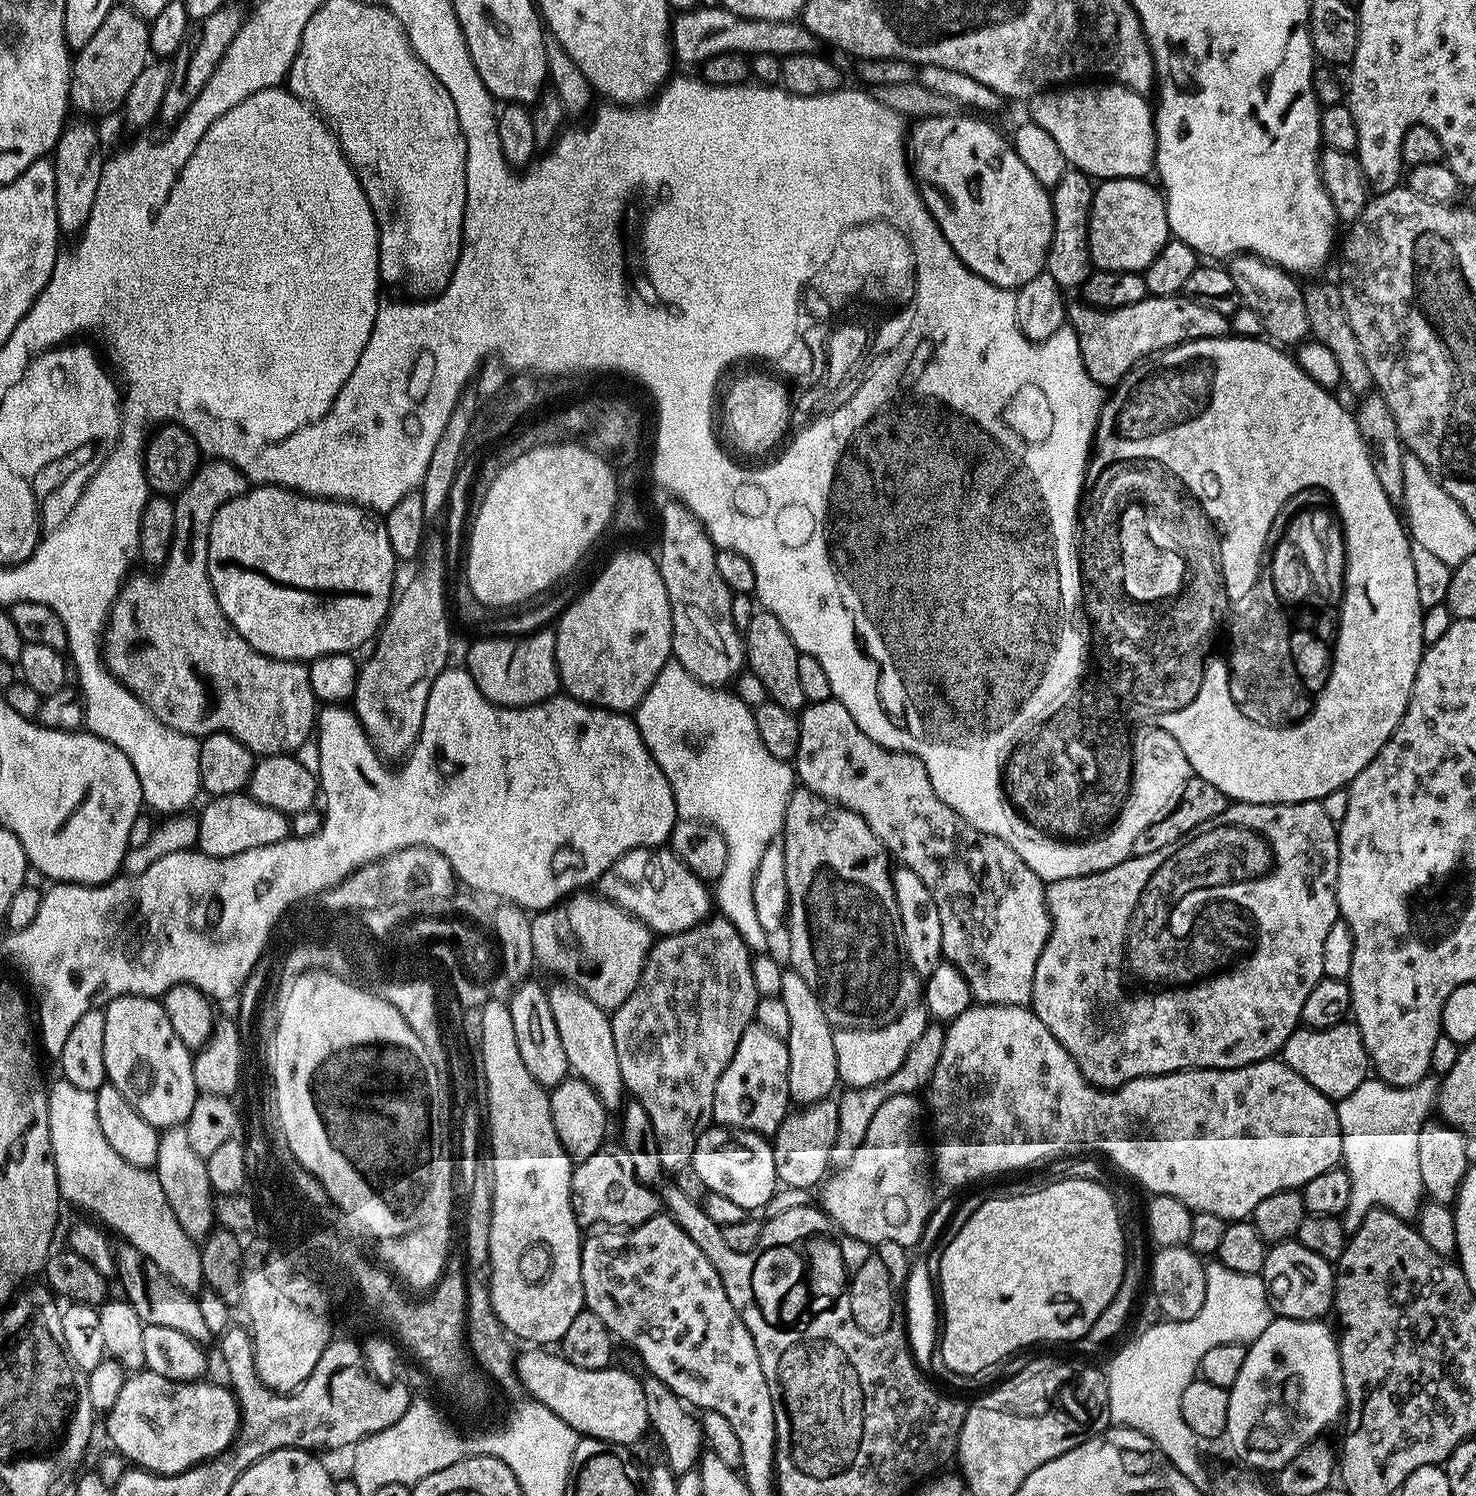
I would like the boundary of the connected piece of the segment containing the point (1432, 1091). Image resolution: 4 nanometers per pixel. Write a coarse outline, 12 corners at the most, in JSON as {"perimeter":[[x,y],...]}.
{"perimeter":[[1440,1080],[1395,1088],[1362,1081],[1336,1104],[1342,1217],[1371,1208],[1407,1221],[1426,1193],[1418,1134]]}

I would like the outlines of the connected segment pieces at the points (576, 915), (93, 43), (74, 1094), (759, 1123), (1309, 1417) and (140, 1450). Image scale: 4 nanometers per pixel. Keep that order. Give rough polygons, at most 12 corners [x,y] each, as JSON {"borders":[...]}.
{"borders":[[[573,892],[531,917],[536,963],[615,1010],[654,933]],[[117,6],[75,53],[68,102],[119,113],[150,63],[149,21]],[[48,1088],[61,1197],[199,1293],[197,1241],[149,1169],[114,1154],[96,1093]],[[752,1023],[712,1119],[771,1137],[790,1111],[788,1046]],[[1273,1318],[1228,1389],[1226,1441],[1279,1473],[1346,1412],[1324,1320]],[[127,1377],[106,1413],[125,1461],[173,1476],[223,1456],[231,1387]]]}

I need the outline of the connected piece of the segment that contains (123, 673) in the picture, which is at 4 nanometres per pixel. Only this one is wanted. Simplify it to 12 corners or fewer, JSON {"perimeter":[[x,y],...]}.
{"perimeter":[[201,463],[157,576],[125,579],[104,665],[183,736],[257,757],[316,727],[309,665],[254,650],[208,573],[248,492]]}

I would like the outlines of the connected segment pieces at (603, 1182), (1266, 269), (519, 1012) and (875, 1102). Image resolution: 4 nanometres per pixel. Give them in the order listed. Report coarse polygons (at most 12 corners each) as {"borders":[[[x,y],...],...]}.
{"borders":[[[608,1142],[572,1170],[581,1229],[637,1228],[660,1193]],[[1261,256],[1226,267],[1277,345],[1309,339],[1304,288]],[[545,985],[507,997],[526,1070],[546,1090],[570,1069]],[[929,1023],[906,1062],[874,1086],[839,1093],[832,1164],[862,1146],[878,1106],[928,1087],[942,1056],[943,1023]]]}

